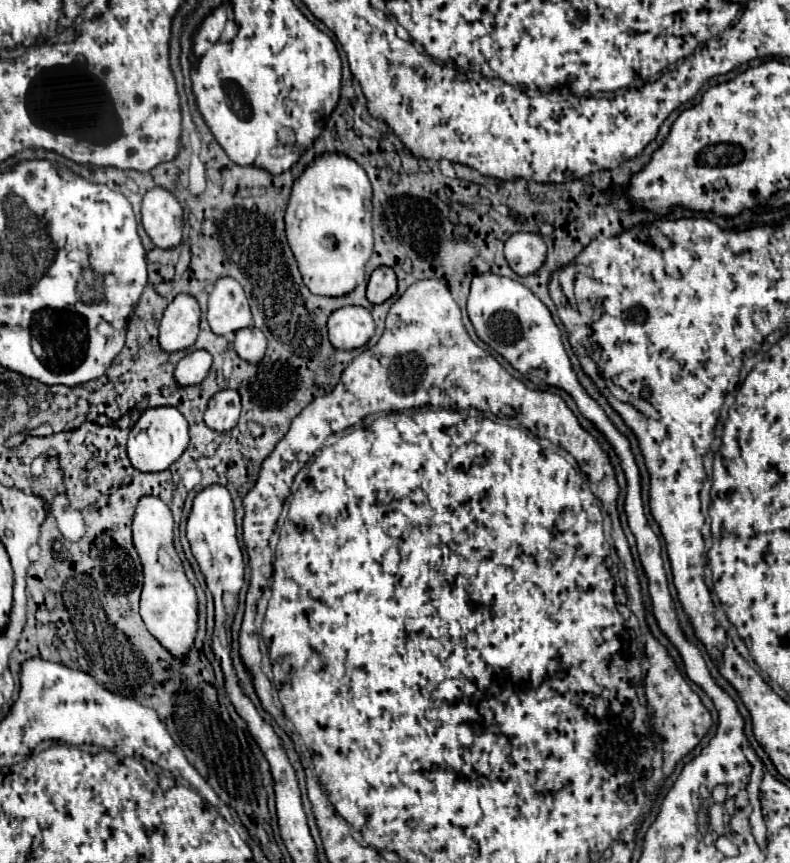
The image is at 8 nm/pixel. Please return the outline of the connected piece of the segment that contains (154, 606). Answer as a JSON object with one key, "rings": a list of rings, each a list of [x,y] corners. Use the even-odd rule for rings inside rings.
{"rings":[[[144,495],[142,499],[138,499],[132,519],[132,537],[134,537],[134,547],[140,555],[140,563],[144,567],[140,615],[148,631],[162,643],[162,647],[166,647],[174,657],[182,657],[184,653],[190,651],[194,643],[198,599],[194,587],[184,575],[182,561],[174,551],[172,525],[174,525],[172,513],[160,497]]]}

